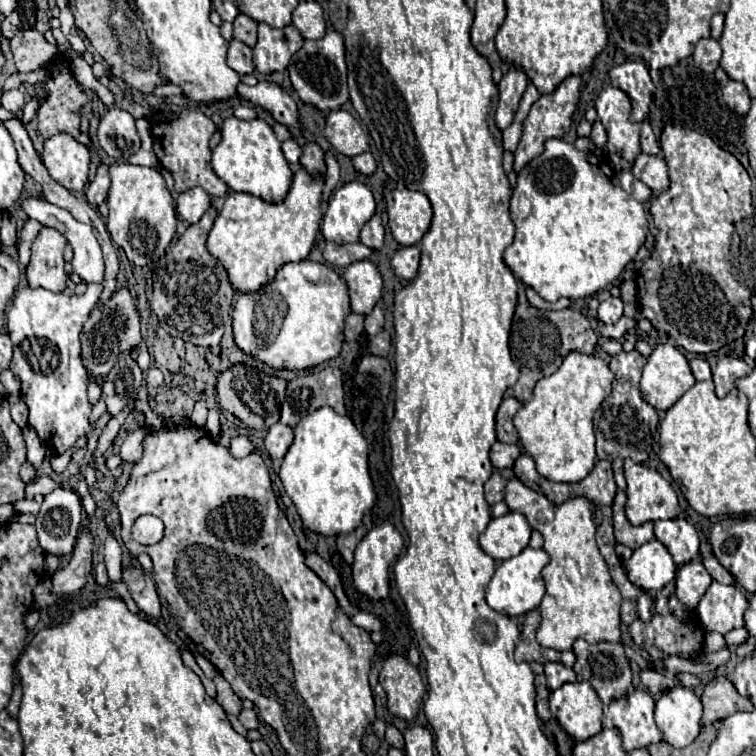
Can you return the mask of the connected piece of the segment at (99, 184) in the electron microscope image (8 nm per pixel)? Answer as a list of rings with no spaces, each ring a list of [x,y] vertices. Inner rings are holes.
[[[101,164],[101,166],[97,168],[95,178],[87,184],[87,188],[85,188],[85,196],[87,196],[89,204],[97,208],[99,204],[103,204],[107,192],[109,192],[109,174],[107,174],[107,166]]]

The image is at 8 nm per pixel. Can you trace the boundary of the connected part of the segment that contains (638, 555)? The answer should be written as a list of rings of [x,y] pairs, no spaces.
[[[651,540],[633,552],[631,560],[625,562],[625,572],[635,586],[661,590],[675,578],[677,566],[669,550],[659,540]]]

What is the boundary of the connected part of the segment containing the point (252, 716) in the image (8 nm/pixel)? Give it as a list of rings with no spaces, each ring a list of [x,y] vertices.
[[[241,710],[241,714],[239,714],[239,720],[241,720],[241,724],[247,728],[247,730],[255,730],[257,726],[259,726],[259,720],[257,720],[257,714],[253,712],[253,710]]]

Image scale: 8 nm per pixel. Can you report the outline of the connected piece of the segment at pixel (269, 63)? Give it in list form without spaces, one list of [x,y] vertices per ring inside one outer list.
[[[261,22],[257,44],[253,48],[253,64],[261,74],[283,72],[301,44],[303,36],[291,24],[277,30]]]

